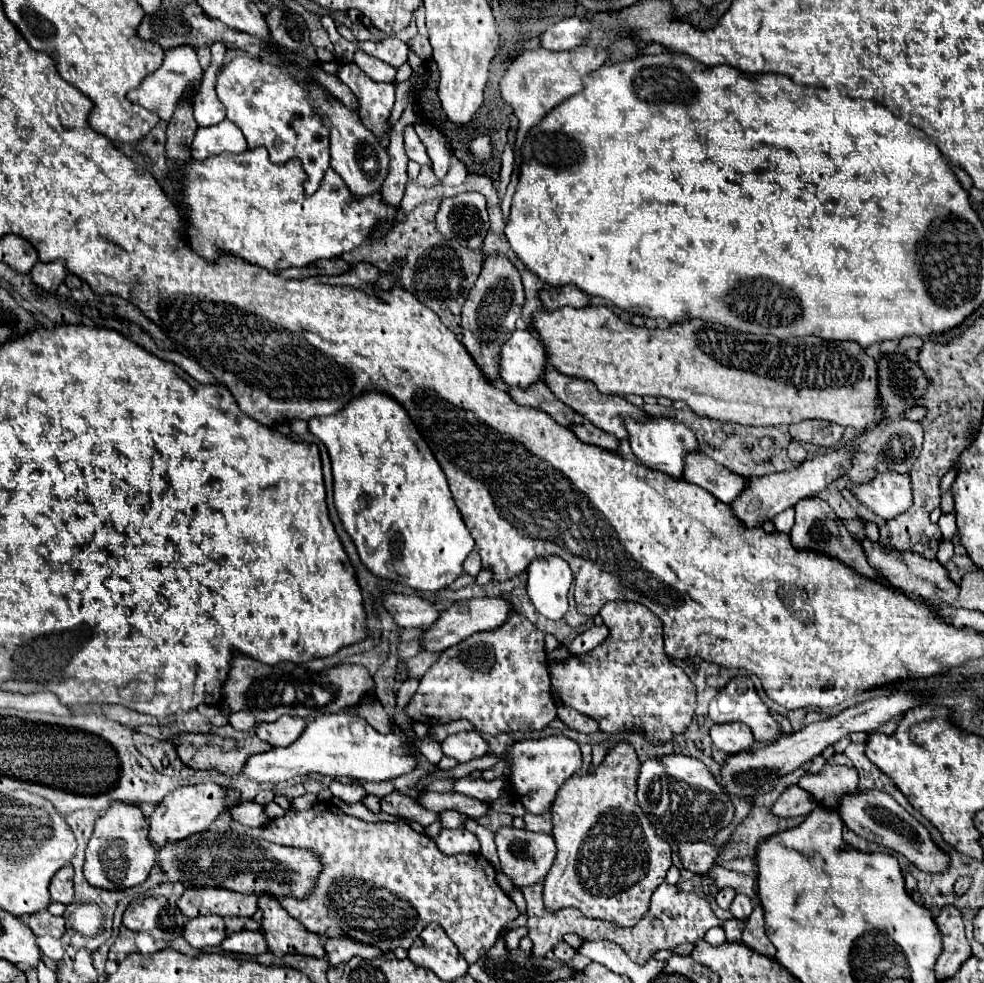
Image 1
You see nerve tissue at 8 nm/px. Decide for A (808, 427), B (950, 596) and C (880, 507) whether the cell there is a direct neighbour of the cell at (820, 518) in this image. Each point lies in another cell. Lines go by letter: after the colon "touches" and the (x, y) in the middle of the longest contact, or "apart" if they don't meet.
A: apart
B: touches (867, 559)
C: apart

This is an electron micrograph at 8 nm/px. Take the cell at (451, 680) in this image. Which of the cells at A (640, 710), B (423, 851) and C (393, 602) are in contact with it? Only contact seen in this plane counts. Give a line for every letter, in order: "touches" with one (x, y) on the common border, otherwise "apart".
A: touches (551, 681)
B: apart
C: apart

